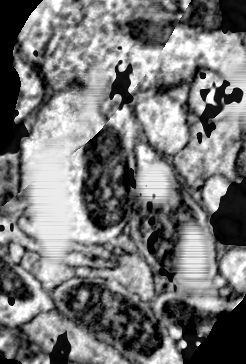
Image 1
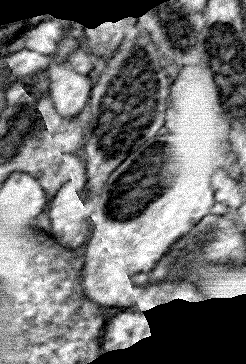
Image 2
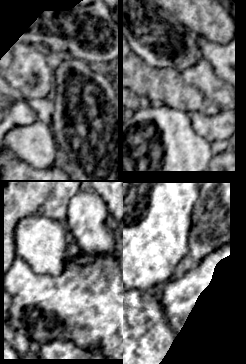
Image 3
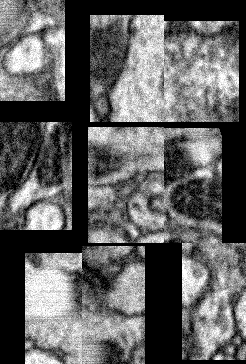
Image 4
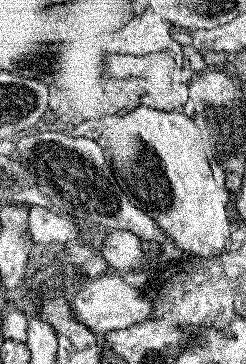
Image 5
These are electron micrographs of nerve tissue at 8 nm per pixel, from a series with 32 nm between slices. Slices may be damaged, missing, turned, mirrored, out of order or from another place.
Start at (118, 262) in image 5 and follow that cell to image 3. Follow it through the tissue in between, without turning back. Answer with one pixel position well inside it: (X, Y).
(87, 214)

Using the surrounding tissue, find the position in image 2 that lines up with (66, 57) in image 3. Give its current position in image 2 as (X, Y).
(144, 39)

